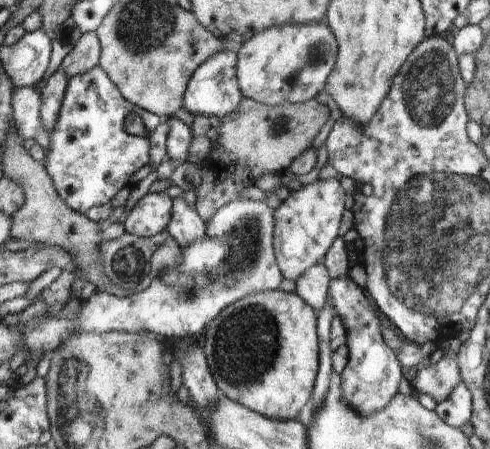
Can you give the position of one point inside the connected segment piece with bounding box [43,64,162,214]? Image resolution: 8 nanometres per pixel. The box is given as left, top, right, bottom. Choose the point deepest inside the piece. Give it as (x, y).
(90, 158)

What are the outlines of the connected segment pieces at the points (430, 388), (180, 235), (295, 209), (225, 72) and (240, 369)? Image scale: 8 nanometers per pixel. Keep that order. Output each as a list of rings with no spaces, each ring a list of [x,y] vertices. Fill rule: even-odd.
[[[442,357],[437,364],[427,367],[418,366],[416,372],[409,375],[412,388],[432,396],[439,403],[448,398],[452,389],[460,382],[457,359]]]
[[[182,197],[173,198],[173,211],[165,228],[181,248],[199,243],[206,236],[207,226]]]
[[[317,179],[298,190],[292,190],[273,211],[273,243],[275,257],[283,278],[296,280],[305,270],[313,267],[330,250],[338,236],[344,212],[344,188],[337,179]]]
[[[220,49],[216,54],[207,58],[192,73],[183,98],[183,107],[195,115],[207,117],[226,117],[237,109],[243,94],[240,92],[237,75],[237,53]]]
[[[255,292],[221,310],[205,332],[207,365],[224,396],[268,418],[297,418],[319,367],[317,314],[307,302],[295,292]]]

